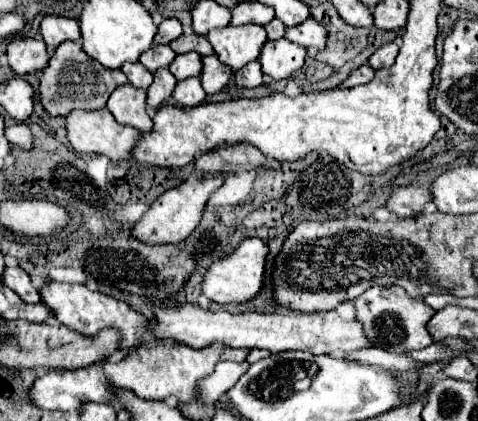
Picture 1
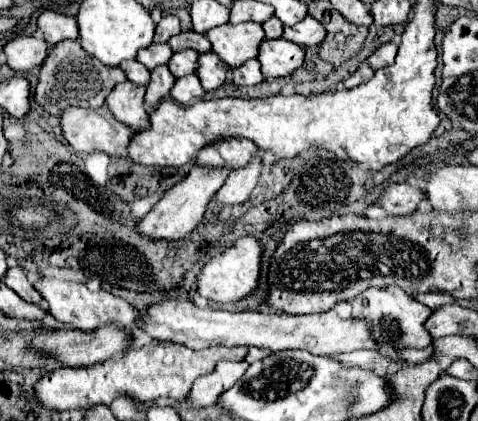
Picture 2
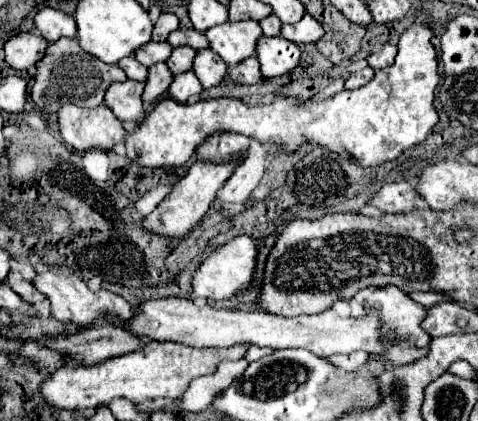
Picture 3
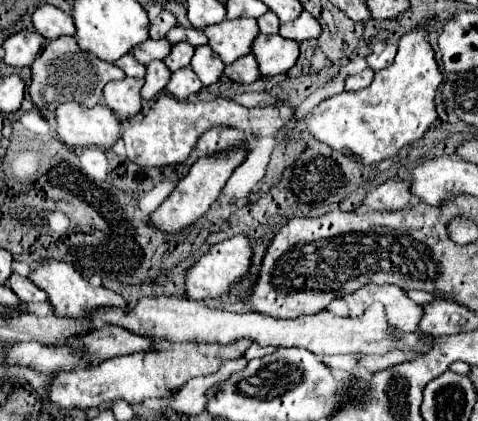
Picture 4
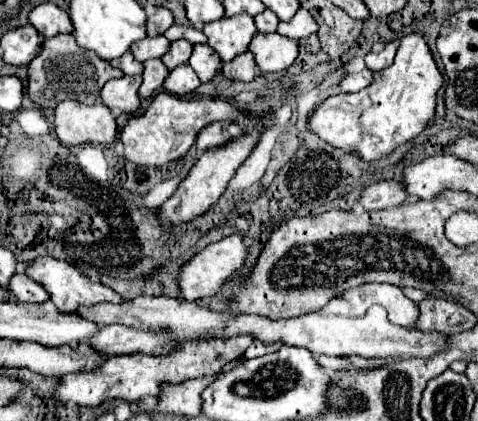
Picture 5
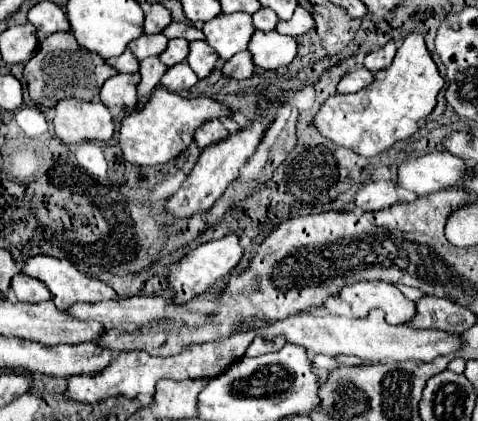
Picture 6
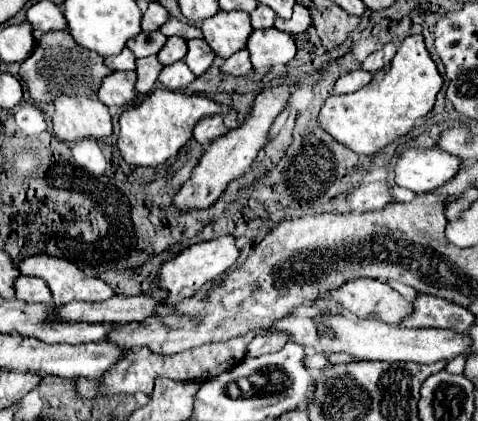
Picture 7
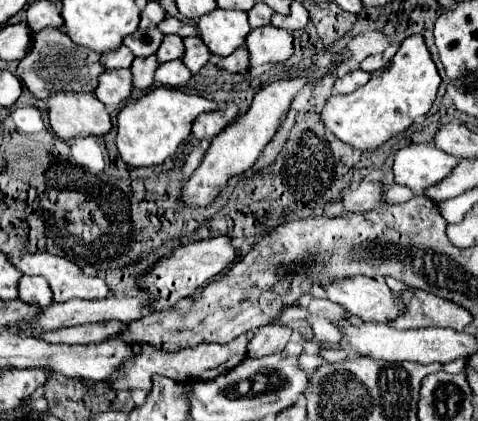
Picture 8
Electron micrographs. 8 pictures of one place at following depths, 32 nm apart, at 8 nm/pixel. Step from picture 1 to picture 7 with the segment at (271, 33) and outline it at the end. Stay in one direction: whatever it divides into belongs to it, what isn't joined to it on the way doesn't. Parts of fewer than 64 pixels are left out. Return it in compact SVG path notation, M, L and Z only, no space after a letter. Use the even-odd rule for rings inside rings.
M260 4L260 8L256 8L256 12L250 14L250 18L252 18L254 28L274 28L276 14L272 12L272 8Z

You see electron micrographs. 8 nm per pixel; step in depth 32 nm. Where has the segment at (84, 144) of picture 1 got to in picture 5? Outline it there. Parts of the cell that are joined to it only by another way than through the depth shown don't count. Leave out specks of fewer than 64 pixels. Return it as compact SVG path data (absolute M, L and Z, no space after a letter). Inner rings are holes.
M66 100L56 106L56 134L66 146L80 144L112 144L118 134L118 124L112 112L102 104L86 106L76 100Z

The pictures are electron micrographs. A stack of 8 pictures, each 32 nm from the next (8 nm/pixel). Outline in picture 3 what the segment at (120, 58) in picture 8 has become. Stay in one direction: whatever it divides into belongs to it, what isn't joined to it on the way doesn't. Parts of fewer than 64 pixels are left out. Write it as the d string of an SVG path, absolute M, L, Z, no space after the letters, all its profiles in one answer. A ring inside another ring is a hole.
M128 58L128 60L120 60L120 64L118 64L124 72L126 72L126 76L130 78L130 80L136 80L136 82L146 82L146 78L148 78L148 68L144 68L138 60L134 60L134 58Z

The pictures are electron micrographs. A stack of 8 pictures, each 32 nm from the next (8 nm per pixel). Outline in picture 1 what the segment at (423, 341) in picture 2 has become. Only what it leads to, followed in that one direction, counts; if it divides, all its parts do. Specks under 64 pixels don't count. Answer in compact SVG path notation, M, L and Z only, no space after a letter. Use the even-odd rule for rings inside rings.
M400 286L368 288L368 292L356 298L356 312L358 312L358 322L364 326L364 330L370 330L380 322L380 332L366 332L368 340L376 348L396 354L408 354L412 350L422 350L434 342L430 332L426 330L426 324L436 312L428 304L424 304L424 300L410 298Z

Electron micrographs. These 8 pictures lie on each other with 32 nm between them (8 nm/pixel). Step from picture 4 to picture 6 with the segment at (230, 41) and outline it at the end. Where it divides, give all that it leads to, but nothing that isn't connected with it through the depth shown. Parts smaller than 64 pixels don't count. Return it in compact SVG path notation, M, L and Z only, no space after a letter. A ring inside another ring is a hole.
M238 12L232 16L216 16L216 20L204 24L202 32L206 34L206 42L218 52L218 56L222 60L230 60L234 54L246 50L256 28L252 24L252 16Z

